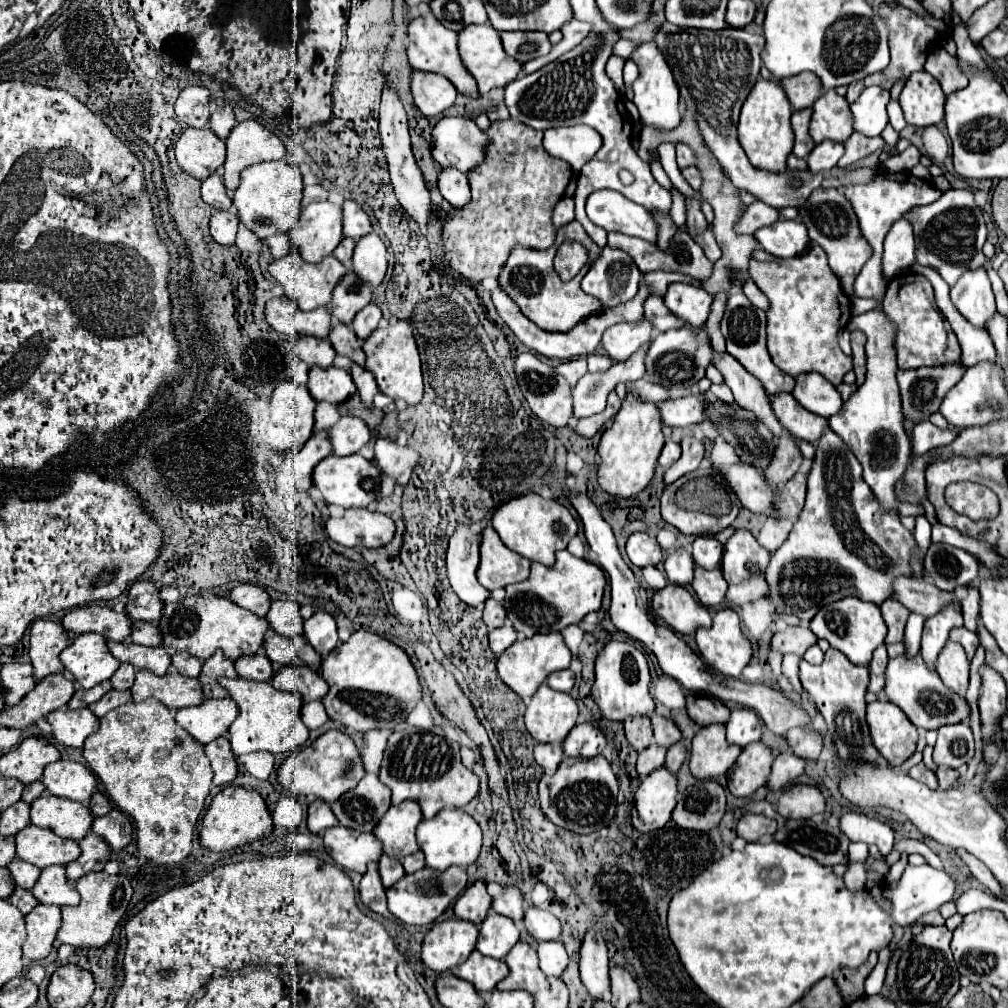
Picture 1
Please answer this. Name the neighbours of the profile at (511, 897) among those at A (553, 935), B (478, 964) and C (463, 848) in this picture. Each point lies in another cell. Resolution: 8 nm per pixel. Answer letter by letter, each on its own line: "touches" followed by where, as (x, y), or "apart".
A: touches (523, 914)
B: apart
C: apart

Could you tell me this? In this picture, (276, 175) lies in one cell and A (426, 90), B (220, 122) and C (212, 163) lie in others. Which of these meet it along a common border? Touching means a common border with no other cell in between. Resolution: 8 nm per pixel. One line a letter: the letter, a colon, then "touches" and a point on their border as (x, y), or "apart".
A: apart
B: apart
C: apart

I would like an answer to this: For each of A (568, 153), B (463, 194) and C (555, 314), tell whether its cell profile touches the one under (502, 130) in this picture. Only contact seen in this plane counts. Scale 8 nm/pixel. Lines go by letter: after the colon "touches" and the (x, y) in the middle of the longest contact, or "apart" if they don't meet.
A: touches (556, 157)
B: touches (470, 194)
C: touches (527, 247)

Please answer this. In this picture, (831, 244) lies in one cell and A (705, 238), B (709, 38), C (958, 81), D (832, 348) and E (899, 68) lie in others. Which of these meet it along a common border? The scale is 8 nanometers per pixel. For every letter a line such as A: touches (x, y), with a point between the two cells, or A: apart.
A: apart
B: touches (809, 196)
C: apart
D: touches (831, 269)
E: apart

